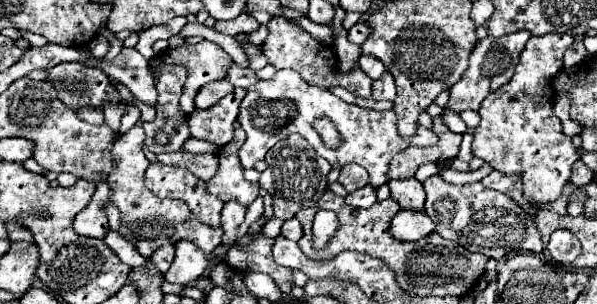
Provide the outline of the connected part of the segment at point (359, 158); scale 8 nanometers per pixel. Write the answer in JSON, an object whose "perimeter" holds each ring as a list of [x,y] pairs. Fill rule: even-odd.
{"perimeter":[[[279,70],[279,72],[275,72],[275,76],[271,80],[261,80],[257,84],[249,86],[247,96],[241,102],[239,122],[241,122],[241,128],[247,132],[247,140],[239,150],[243,168],[253,168],[255,162],[265,158],[265,154],[269,152],[269,148],[275,146],[275,142],[297,132],[317,150],[319,156],[329,160],[331,166],[345,166],[351,162],[363,166],[369,172],[369,184],[373,188],[379,188],[381,184],[387,182],[385,172],[389,168],[391,158],[397,152],[401,152],[403,148],[409,148],[409,146],[437,144],[437,136],[433,134],[433,130],[417,126],[417,132],[413,136],[403,138],[397,132],[397,120],[395,120],[393,110],[377,112],[377,110],[365,110],[359,106],[345,104],[341,98],[333,96],[327,88],[317,88],[317,86],[307,84],[293,70]],[[319,116],[329,118],[337,126],[341,140],[343,140],[341,148],[329,150],[321,144],[321,138],[313,128],[313,120]]]}

